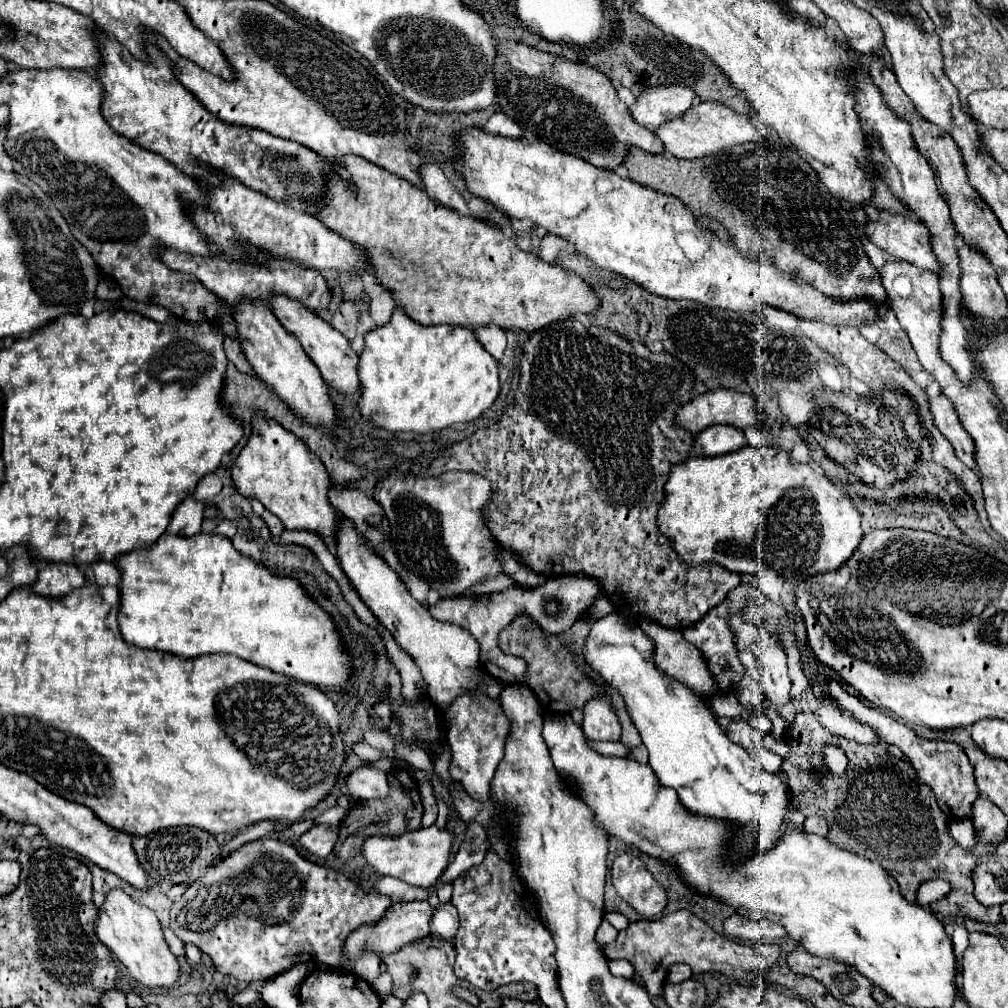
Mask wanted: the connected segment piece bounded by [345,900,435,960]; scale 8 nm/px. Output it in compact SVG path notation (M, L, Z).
M419 900L419 902L401 902L401 904L393 904L391 908L387 908L385 916L371 924L371 926L361 926L359 930L355 930L347 942L345 942L345 952L349 960L355 960L363 950L373 950L375 954L387 954L387 952L395 952L401 946L417 940L417 938L425 938L429 936L429 922L435 914L435 908L427 902L427 900Z

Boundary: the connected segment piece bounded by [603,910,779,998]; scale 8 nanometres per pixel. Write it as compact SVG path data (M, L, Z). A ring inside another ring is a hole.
M677 910L677 912L671 912L671 914L655 918L655 920L643 918L639 922L629 924L627 930L619 932L615 942L607 944L603 954L609 960L619 960L619 958L629 960L635 966L635 972L643 978L649 996L661 998L667 968L675 962L689 964L693 968L693 972L715 970L715 972L729 974L729 976L737 978L739 982L747 982L747 980L753 980L751 970L753 972L767 970L769 966L773 966L777 962L779 946L777 944L759 944L757 948L749 948L749 946L737 944L735 940L719 936L713 928L709 928L709 924L699 920L693 912Z

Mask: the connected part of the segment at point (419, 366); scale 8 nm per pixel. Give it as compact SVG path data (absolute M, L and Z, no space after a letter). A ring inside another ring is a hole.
M395 308L389 324L365 334L365 348L359 358L359 412L377 428L385 428L391 432L429 434L463 420L475 420L495 402L499 394L497 360L485 352L479 340L475 340L471 328L451 324L423 326L407 318L405 312L399 308Z

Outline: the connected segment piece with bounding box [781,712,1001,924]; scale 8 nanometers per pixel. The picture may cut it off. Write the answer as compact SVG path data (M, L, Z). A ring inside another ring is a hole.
M809 712L797 714L793 722L797 722L797 744L787 744L789 754L783 758L783 766L781 766L781 772L789 780L793 808L803 812L805 816L811 816L811 814L825 816L829 822L827 840L831 840L839 848L849 850L857 856L879 862L897 880L901 894L905 896L907 902L915 904L915 892L919 890L919 886L923 882L933 880L933 878L943 878L951 884L951 894L947 898L935 902L933 910L943 912L943 914L961 914L961 916L967 916L967 918L973 918L979 922L987 922L987 924L1001 922L999 908L987 908L975 900L973 886L971 886L971 872L977 866L977 858L973 854L965 852L963 848L959 848L959 844L947 834L947 816L935 804L935 794L931 792L931 788L919 782L917 772L911 768L911 764L907 760L899 760L899 758L891 756L885 750L885 746L879 746L879 744L863 746L853 740L833 736ZM825 744L837 744L839 748L843 748L849 758L849 764L847 764L847 772L843 776L825 774L825 782L815 784L809 774L811 774L811 770L821 770L817 764L817 746L825 746Z

